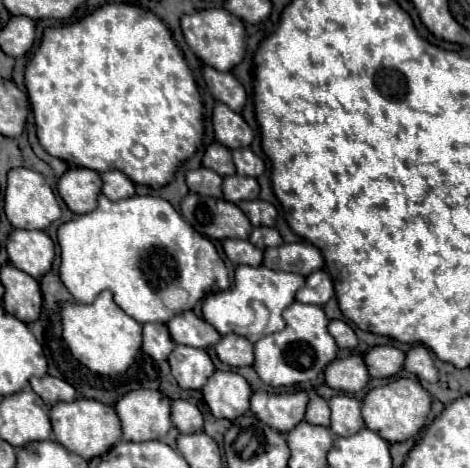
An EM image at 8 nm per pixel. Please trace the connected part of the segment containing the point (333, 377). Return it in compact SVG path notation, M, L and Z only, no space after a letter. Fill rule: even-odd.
M361 355L335 359L325 369L325 383L337 391L357 393L367 385L367 381L369 381L369 373Z

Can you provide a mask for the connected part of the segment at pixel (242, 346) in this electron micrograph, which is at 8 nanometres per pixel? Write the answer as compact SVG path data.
M223 335L215 345L215 353L221 363L229 367L247 367L253 365L253 343L241 335Z

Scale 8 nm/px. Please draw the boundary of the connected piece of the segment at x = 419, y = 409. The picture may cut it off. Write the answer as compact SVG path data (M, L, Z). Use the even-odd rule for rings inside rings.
M397 379L393 383L387 383L383 387L375 387L367 393L361 407L361 417L365 421L365 427L381 435L389 443L399 443L405 439L411 439L417 435L429 415L431 409L431 397L415 379Z

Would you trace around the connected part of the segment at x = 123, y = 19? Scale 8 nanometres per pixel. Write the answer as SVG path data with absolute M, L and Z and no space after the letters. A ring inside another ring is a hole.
M107 3L107 5L99 7L97 11L93 11L91 15L83 17L77 23L45 29L43 41L41 41L39 49L33 54L31 61L29 60L29 66L25 69L25 87L27 95L29 95L29 103L31 103L33 115L35 115L35 127L37 127L39 143L43 145L43 149L49 155L59 157L59 159L63 159L63 161L67 161L69 165L75 165L75 167L85 167L85 169L93 169L93 171L101 171L101 173L119 169L133 183L149 185L149 187L157 189L157 187L165 187L173 179L177 167L183 161L191 159L195 155L195 151L197 151L197 145L202 143L204 134L203 103L195 79L193 79L193 75L191 75L191 71L189 71L189 67L185 63L185 57L177 49L167 25L155 13L145 11L141 7L135 7L135 5ZM137 147L145 152L144 156L133 157L132 152Z

